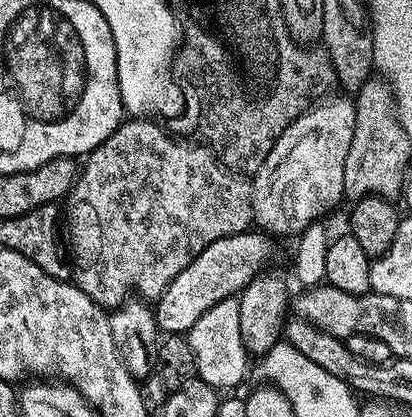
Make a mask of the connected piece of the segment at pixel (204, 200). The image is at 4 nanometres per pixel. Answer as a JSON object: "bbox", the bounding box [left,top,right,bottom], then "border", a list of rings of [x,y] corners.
{"bbox":[62,116,253,308],"border":[[[140,116],[133,117],[131,120],[121,121],[120,127],[112,133],[98,148],[94,148],[83,159],[79,167],[76,182],[72,186],[72,191],[62,202],[62,222],[66,227],[68,225],[68,242],[72,245],[72,254],[70,250],[70,278],[71,281],[90,300],[94,300],[98,305],[105,308],[119,308],[129,301],[130,294],[128,290],[137,290],[139,297],[144,300],[155,300],[166,292],[170,280],[182,272],[195,260],[214,240],[222,240],[226,236],[243,234],[253,225],[252,221],[252,183],[247,177],[241,176],[228,169],[227,166],[220,165],[219,158],[203,144],[196,146],[187,146],[184,142],[175,142],[171,138],[173,135],[167,129],[163,130],[160,126],[155,126],[152,122],[143,122],[145,119]]]}

